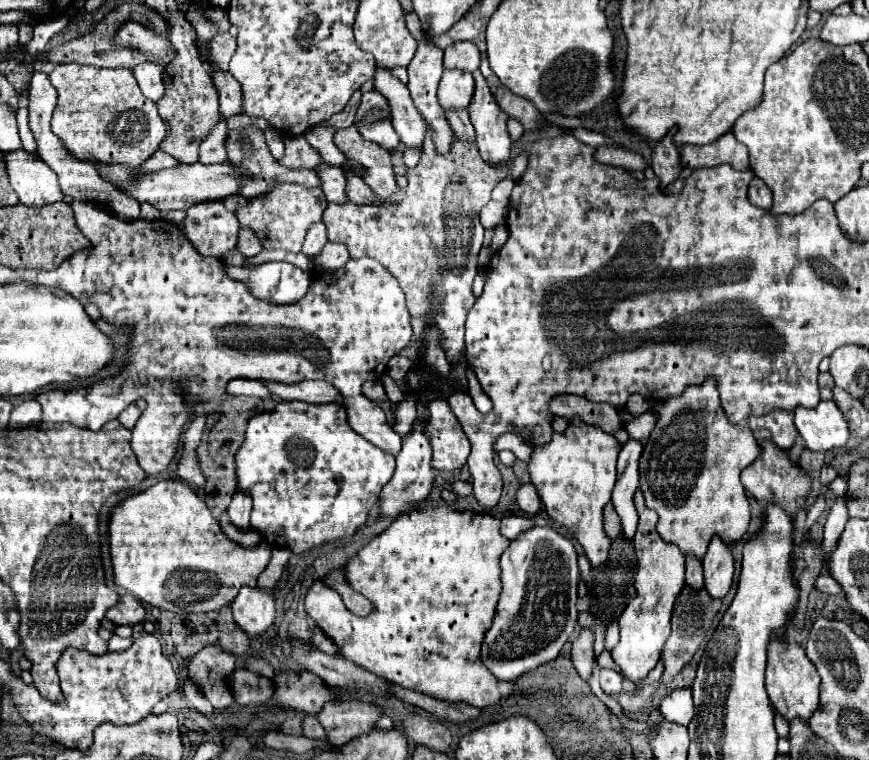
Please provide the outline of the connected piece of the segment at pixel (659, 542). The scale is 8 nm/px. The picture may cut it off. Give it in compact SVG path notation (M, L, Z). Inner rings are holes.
M640 489L634 493L634 503L640 515L638 531L632 541L636 549L636 561L638 561L636 575L634 575L636 597L626 605L624 613L618 619L620 641L612 649L612 659L630 681L644 679L648 671L652 671L656 663L660 661L660 651L670 635L672 607L676 603L676 595L680 595L684 587L684 555L680 553L678 547L674 547L672 543L666 543L658 535L656 531L658 515L656 511L644 505L644 497Z

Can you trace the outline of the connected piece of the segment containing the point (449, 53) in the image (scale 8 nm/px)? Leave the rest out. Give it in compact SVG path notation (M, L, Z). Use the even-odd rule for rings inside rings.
M458 41L444 51L444 67L446 69L462 69L476 71L480 67L480 51L470 41Z

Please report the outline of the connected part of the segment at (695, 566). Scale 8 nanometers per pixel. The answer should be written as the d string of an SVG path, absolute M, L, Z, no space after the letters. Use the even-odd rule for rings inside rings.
M686 557L686 585L702 589L702 563L696 557Z

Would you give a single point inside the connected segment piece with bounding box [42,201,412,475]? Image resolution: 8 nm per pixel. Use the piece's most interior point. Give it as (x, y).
(350, 322)

